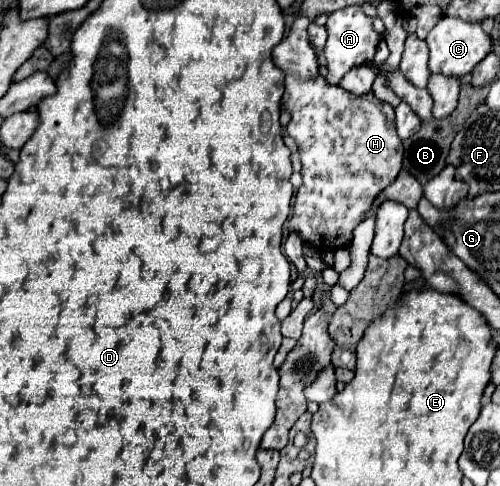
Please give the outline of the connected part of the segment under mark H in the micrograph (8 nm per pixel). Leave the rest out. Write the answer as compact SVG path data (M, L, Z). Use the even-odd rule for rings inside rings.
M298 17L290 27L290 33L274 47L274 63L286 73L286 93L282 99L282 109L292 113L286 127L288 135L298 143L302 157L302 177L304 183L296 193L294 215L288 221L288 231L298 233L304 243L312 245L318 253L328 253L340 247L348 247L352 241L352 231L358 223L366 219L376 193L388 187L402 169L402 141L394 127L394 109L388 103L378 101L372 93L362 97L352 97L338 85L328 85L318 71L318 59L308 43L308 17Z

